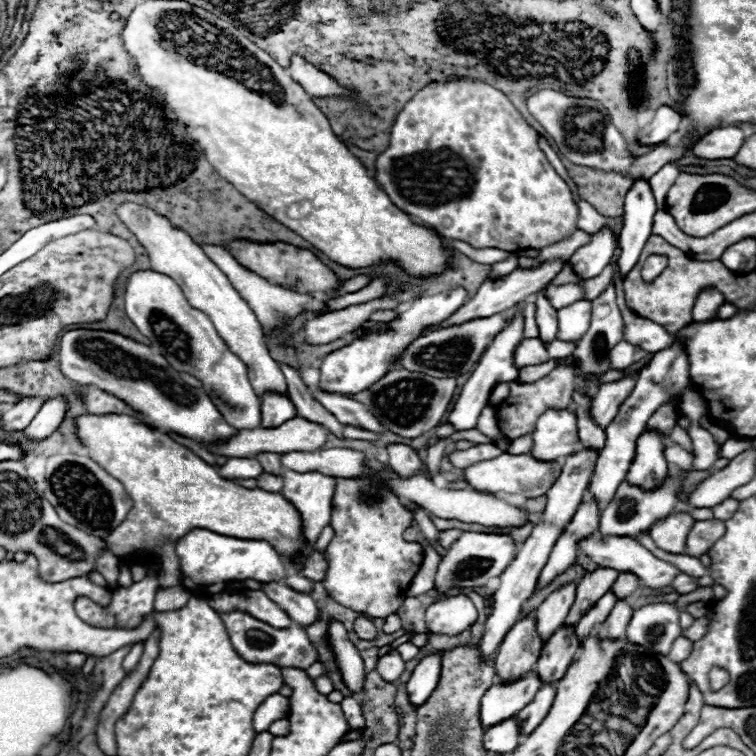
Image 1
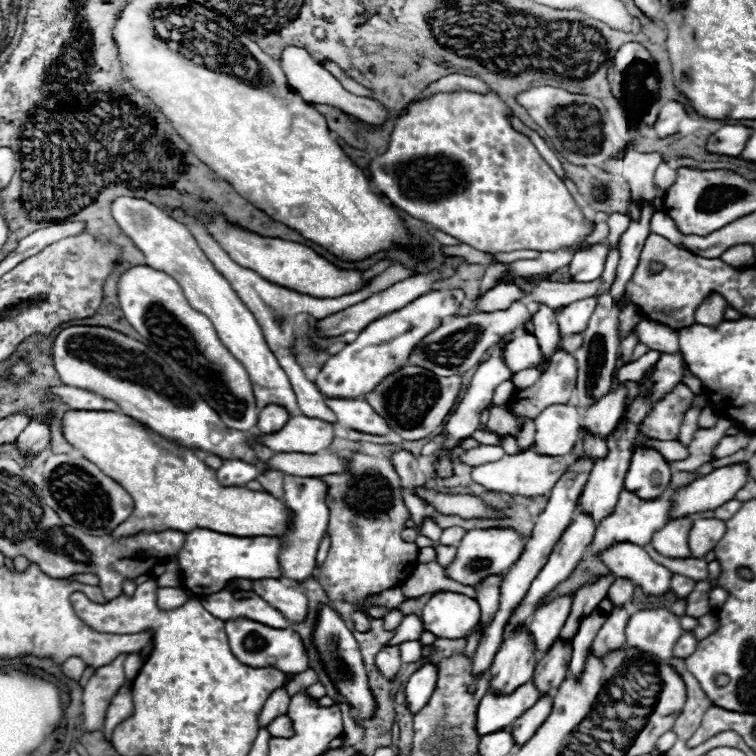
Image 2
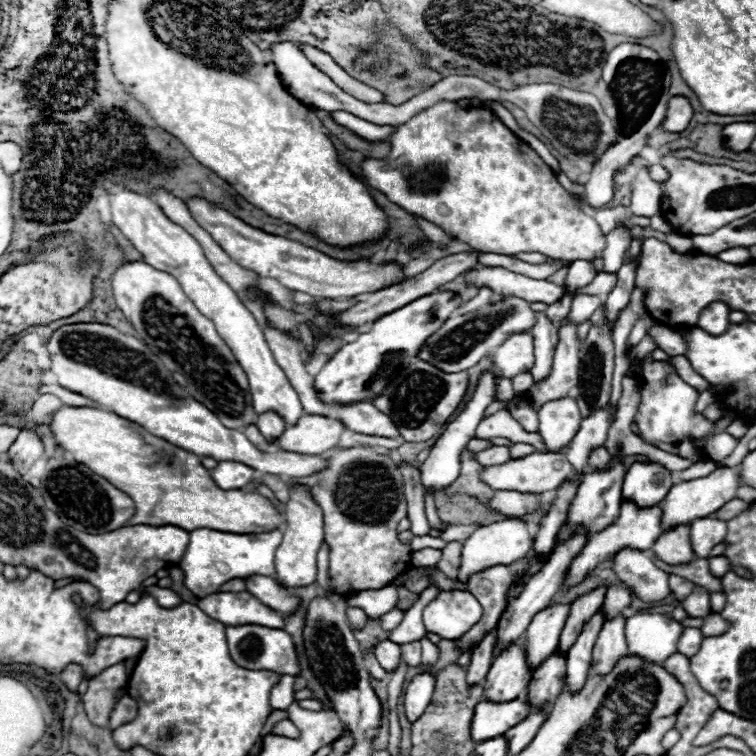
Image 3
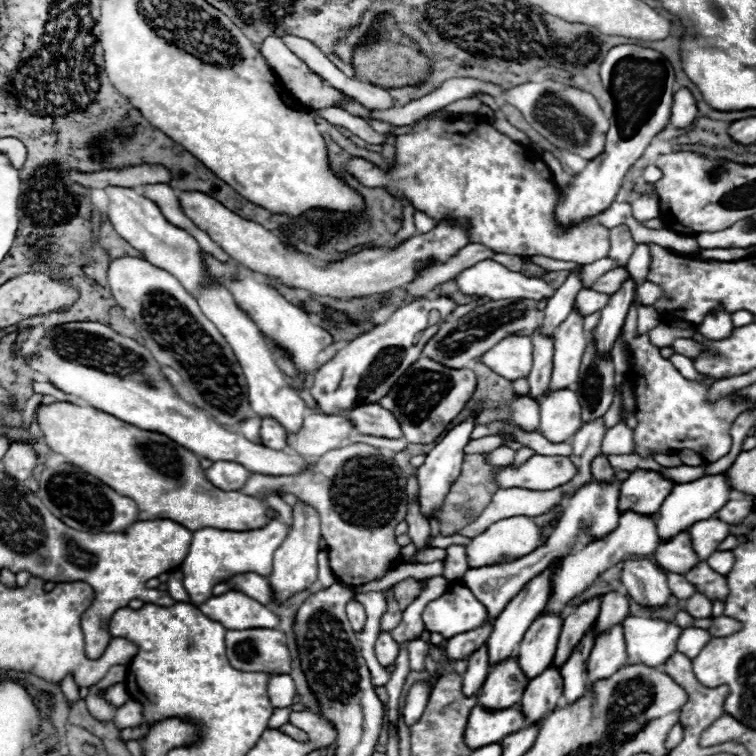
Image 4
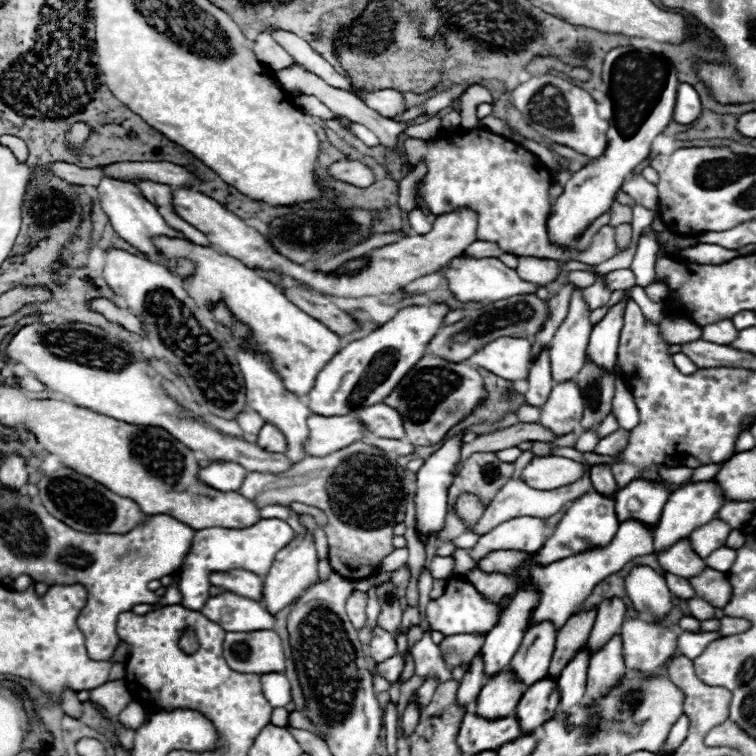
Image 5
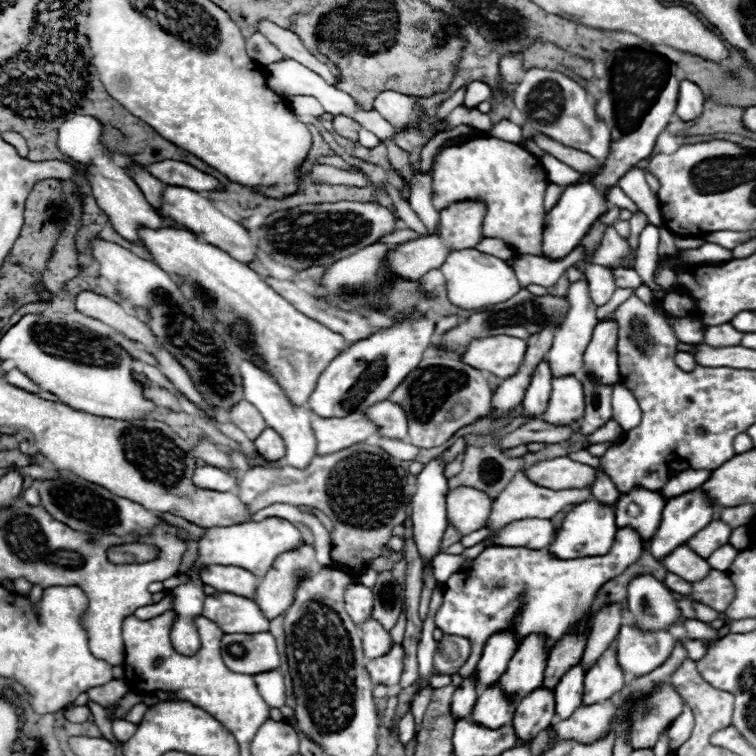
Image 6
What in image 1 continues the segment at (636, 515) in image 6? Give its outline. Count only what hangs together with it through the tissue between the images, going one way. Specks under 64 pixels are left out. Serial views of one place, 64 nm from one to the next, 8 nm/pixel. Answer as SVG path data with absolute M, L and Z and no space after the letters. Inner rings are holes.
M644 432L636 444L636 460L628 470L626 480L642 490L656 490L668 476L664 458L664 442L656 432Z

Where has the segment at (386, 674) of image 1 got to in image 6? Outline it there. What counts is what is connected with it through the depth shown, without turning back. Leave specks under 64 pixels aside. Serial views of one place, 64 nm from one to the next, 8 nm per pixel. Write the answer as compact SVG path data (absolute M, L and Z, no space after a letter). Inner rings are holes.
M366 618L362 624L360 624L360 630L362 630L362 644L364 644L364 654L368 658L378 658L378 656L384 656L390 646L392 646L392 638L390 634L372 618Z

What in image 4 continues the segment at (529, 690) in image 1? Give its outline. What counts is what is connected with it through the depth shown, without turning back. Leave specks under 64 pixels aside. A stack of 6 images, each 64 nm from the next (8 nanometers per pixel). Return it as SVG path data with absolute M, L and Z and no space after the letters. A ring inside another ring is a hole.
M474 706L464 730L464 742L472 750L488 744L498 744L504 740L504 736L524 728L524 724L528 722L524 720L518 706L500 712L488 712L480 706Z

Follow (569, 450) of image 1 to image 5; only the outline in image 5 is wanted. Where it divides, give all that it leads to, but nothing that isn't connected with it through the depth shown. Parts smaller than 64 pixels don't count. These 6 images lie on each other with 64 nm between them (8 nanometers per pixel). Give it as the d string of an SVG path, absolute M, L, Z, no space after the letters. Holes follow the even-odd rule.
M574 382L554 384L546 404L540 410L540 424L552 428L556 436L566 436L580 428L584 400Z

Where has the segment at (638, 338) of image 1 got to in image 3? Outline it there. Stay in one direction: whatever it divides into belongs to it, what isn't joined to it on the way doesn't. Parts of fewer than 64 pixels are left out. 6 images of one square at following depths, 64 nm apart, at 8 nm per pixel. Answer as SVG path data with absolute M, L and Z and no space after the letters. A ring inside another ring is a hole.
M652 326L648 334L658 342L662 350L666 350L670 356L678 356L686 352L686 342L680 334L672 332L668 326Z

